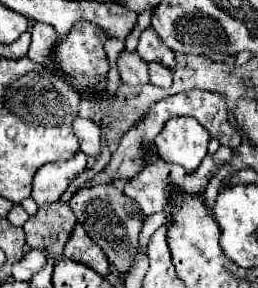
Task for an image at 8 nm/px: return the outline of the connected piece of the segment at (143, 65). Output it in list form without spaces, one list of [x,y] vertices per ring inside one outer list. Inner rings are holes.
[[[122,51],[118,59],[118,71],[128,87],[140,87],[148,83],[148,63],[142,61],[138,53]]]

